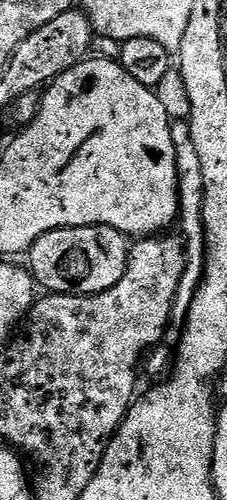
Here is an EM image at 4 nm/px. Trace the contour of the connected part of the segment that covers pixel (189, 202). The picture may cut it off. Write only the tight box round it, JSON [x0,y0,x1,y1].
[171,120,207,325]

